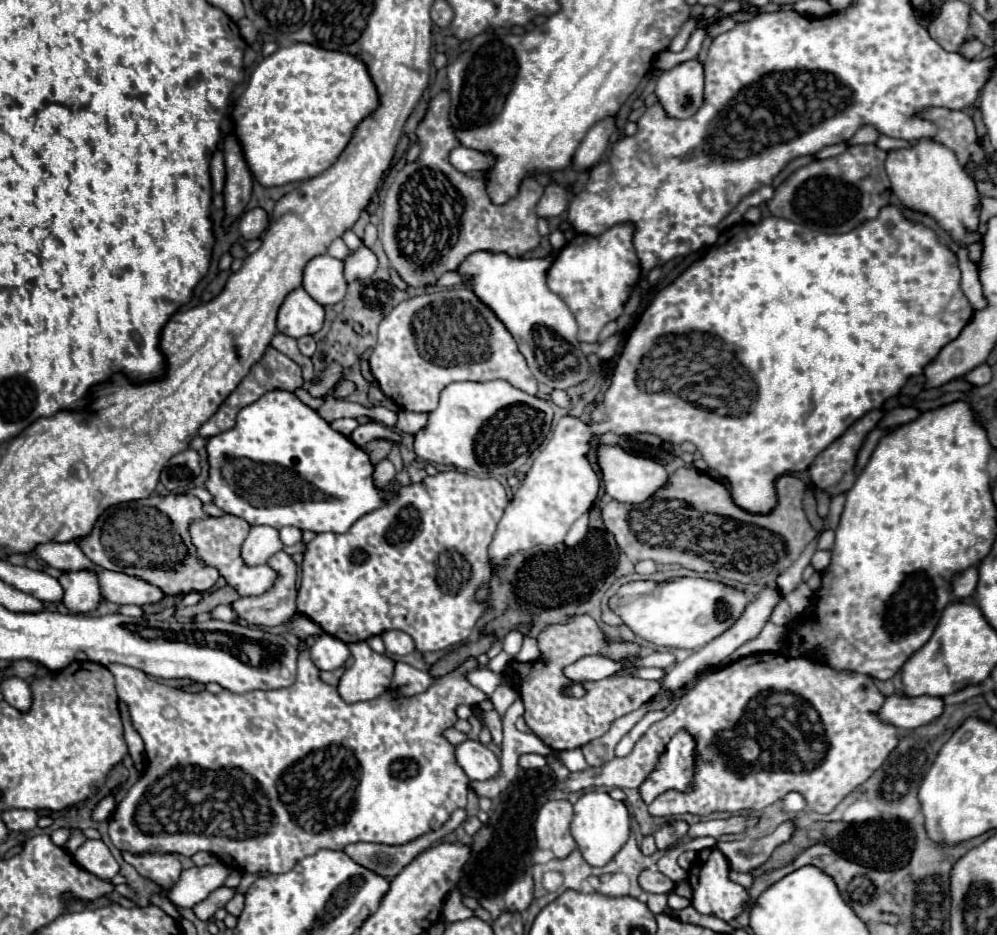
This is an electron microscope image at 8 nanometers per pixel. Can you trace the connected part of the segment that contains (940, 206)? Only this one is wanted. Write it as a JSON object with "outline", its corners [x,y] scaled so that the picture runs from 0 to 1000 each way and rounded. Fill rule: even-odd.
{"outline":[[[926,147],[920,149],[912,159],[894,159],[890,161],[888,183],[894,194],[896,206],[902,215],[912,221],[926,226],[940,234],[944,245],[948,245],[958,260],[972,264],[972,275],[982,279],[984,275],[984,253],[980,247],[984,209],[980,206],[978,194],[966,183],[958,164],[938,149]]]}

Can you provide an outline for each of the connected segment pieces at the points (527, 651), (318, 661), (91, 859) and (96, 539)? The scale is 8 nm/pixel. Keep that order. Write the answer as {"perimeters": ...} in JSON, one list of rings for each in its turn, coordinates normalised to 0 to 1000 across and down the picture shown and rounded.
{"perimeters":[[[[529,679],[527,681],[527,686],[525,686],[525,692],[523,692],[523,696],[515,703],[517,707],[525,707],[525,709],[529,709],[529,707],[537,707],[537,705],[541,705],[541,692],[539,692],[539,683],[537,681],[533,681],[533,679]]],[[[324,677],[316,686],[316,690],[310,694],[310,701],[312,701],[312,707],[316,709],[318,716],[332,718],[332,716],[344,713],[346,707],[350,705],[352,696],[350,696],[348,688],[340,686],[338,681],[332,681],[330,677]]],[[[87,897],[73,912],[73,919],[77,921],[77,925],[95,934],[101,940],[113,940],[115,934],[119,932],[119,925],[117,925],[115,917],[111,914],[109,906],[101,897]]],[[[151,529],[147,534],[139,536],[129,536],[121,540],[109,542],[95,559],[93,568],[87,574],[75,576],[75,581],[83,587],[83,591],[99,606],[111,609],[111,611],[121,611],[127,615],[141,617],[159,630],[163,630],[165,636],[176,636],[176,634],[190,634],[190,632],[208,632],[210,628],[216,626],[220,619],[220,611],[216,606],[206,606],[198,594],[196,585],[190,574],[190,559],[204,555],[206,549],[202,544],[202,536],[194,529]]]]}

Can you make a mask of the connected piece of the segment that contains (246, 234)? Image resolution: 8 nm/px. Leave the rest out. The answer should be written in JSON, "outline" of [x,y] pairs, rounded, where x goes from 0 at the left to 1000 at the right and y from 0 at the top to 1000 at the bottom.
{"outline":[[[256,221],[248,228],[244,228],[242,236],[240,236],[240,249],[244,256],[260,256],[262,249],[268,245],[270,239],[270,230],[266,224]]]}

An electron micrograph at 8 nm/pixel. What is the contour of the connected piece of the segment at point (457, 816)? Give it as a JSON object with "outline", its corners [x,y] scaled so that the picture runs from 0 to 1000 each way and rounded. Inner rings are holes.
{"outline":[[[458,865],[452,876],[440,887],[440,889],[432,889],[430,893],[418,895],[412,902],[400,904],[400,906],[392,906],[392,904],[380,904],[380,902],[354,902],[346,906],[346,912],[360,925],[372,929],[374,934],[394,940],[406,925],[410,925],[422,910],[426,910],[428,906],[436,904],[438,899],[442,899],[446,893],[450,893],[452,889],[456,889],[468,874],[466,865]]]}

